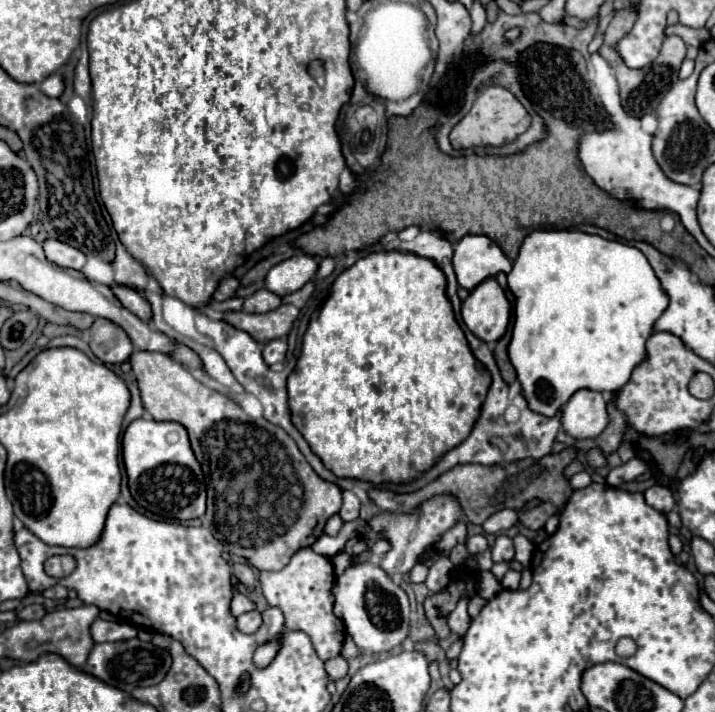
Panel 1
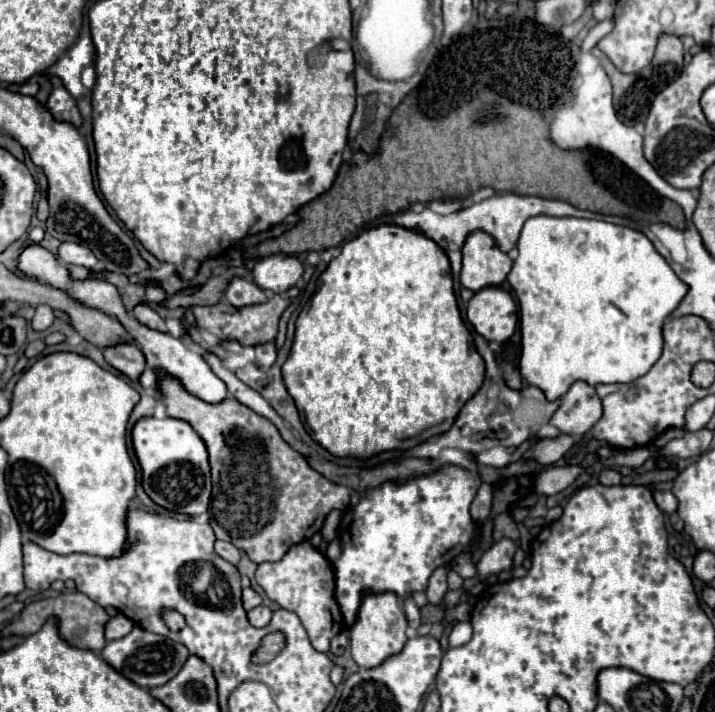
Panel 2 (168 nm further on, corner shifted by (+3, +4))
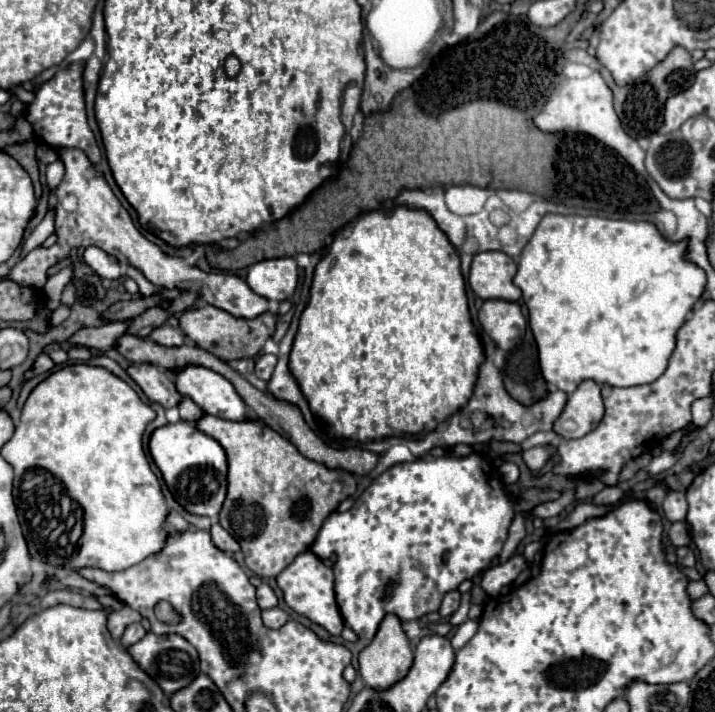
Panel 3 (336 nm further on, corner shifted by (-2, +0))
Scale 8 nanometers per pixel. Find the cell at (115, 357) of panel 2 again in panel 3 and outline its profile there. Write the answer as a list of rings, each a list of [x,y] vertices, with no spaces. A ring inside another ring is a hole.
[[[130,364],[126,368],[128,376],[142,388],[148,400],[158,402],[162,406],[176,406],[180,402],[180,394],[174,388],[172,374],[168,370],[158,370],[158,366],[142,366]]]

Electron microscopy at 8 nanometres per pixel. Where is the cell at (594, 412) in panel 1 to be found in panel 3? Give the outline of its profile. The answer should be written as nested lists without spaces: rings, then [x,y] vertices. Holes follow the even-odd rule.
[[[584,380],[568,398],[564,412],[554,422],[554,432],[562,438],[582,438],[594,430],[594,426],[598,426],[602,416],[604,404],[600,396],[600,384],[594,380]]]

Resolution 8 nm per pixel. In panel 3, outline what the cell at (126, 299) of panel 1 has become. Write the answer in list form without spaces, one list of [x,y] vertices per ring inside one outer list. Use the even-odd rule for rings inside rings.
[[[158,326],[158,330],[150,332],[150,340],[164,344],[164,346],[182,346],[184,344],[184,334],[172,326]]]

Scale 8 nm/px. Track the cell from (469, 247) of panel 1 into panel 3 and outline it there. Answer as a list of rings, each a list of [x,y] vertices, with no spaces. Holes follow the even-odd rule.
[[[480,252],[470,266],[468,284],[482,300],[500,298],[516,302],[522,292],[512,284],[516,274],[516,262],[504,252]]]

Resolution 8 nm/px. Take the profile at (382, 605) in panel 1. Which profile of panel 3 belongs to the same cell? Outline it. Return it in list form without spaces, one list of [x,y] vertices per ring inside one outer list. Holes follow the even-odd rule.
[[[386,614],[386,618],[382,620],[382,626],[378,626],[378,634],[360,652],[358,662],[360,662],[360,674],[370,688],[384,690],[406,676],[406,672],[412,666],[412,646],[410,646],[408,636],[402,630],[402,622],[398,622],[394,614]]]

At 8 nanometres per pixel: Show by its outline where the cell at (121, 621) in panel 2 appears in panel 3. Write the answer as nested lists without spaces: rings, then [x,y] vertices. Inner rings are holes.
[[[130,624],[130,626],[124,630],[124,636],[122,636],[122,646],[124,646],[124,648],[132,646],[132,644],[134,644],[134,642],[138,642],[144,634],[146,634],[146,630],[142,628],[142,624]]]

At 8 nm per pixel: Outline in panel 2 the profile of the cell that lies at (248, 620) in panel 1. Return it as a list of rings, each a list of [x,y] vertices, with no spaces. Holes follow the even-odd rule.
[[[257,606],[257,608],[253,608],[253,610],[249,610],[249,622],[253,624],[253,626],[267,626],[269,622],[271,622],[271,616],[273,616],[273,610],[271,608],[267,608],[267,606]]]

